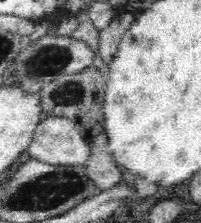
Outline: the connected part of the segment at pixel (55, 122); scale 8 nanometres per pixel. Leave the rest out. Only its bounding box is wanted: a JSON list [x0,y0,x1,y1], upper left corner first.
[27,117,90,166]

